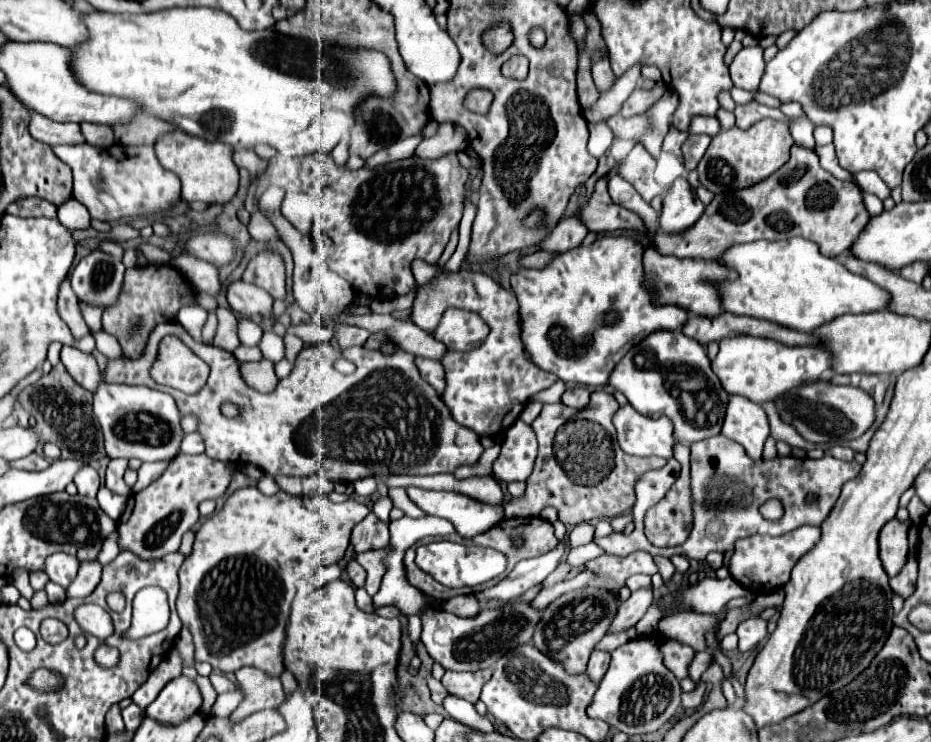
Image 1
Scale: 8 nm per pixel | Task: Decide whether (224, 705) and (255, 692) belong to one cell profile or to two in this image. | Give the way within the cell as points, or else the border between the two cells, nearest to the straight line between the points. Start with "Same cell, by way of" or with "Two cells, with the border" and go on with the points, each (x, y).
Two cells, with the border (231, 716), (231, 714), (242, 704), (242, 701), (244, 701), (245, 699), (245, 691), (239, 686), (239, 684), (236, 683)

